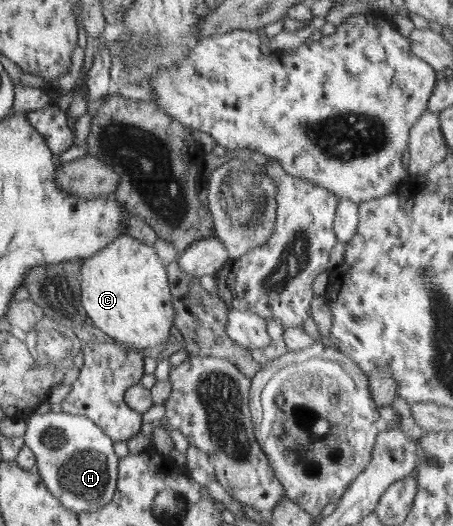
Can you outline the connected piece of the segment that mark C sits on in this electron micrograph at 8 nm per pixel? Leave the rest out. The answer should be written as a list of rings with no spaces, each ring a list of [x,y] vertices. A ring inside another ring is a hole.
[[[128,234],[120,235],[98,255],[82,261],[81,302],[95,327],[102,330],[106,337],[136,352],[168,346],[173,340],[170,327],[175,311],[167,281],[167,267],[153,246]]]

